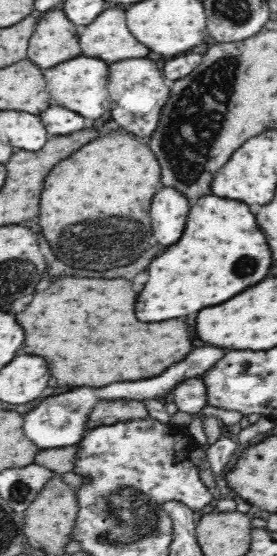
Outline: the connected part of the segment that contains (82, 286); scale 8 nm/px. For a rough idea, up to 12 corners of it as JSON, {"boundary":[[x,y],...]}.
{"boundary":[[56,278],[24,350],[58,386],[162,374],[186,322],[142,324],[124,278]]}

